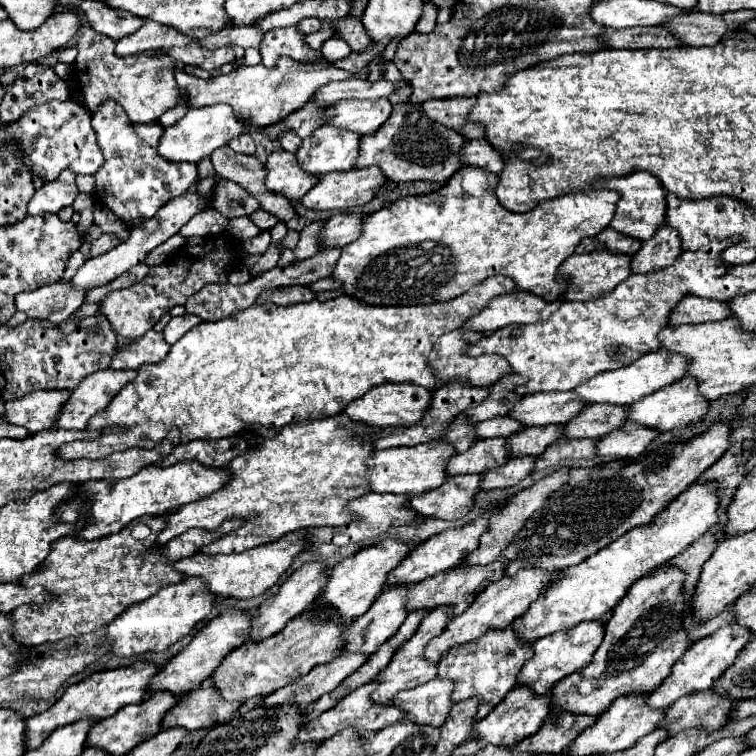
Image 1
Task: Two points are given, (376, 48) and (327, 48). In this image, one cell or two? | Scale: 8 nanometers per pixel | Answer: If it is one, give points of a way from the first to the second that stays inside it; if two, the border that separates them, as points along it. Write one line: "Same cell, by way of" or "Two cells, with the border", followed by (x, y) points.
Two cells, with the border (334, 63), (337, 63), (342, 59), (346, 59), (346, 57), (348, 57), (348, 55), (350, 55), (352, 51)

